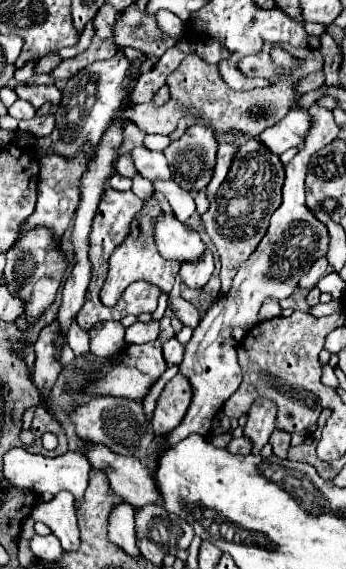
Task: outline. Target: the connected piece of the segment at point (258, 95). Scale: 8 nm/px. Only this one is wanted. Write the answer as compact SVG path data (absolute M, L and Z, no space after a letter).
M269 42L265 43L258 55L246 56L238 63L238 68L246 76L268 78L271 84L268 87L264 87L264 89L234 91L220 77L218 65L210 65L210 63L202 61L196 53L190 53L178 65L178 69L174 69L166 79L166 85L168 85L168 91L170 91L170 99L164 105L156 105L154 101L148 101L148 103L136 105L136 107L132 107L128 111L122 111L118 117L122 121L136 123L138 129L142 129L144 133L168 135L176 127L178 119L190 119L190 121L192 119L202 119L202 121L208 123L208 127L214 129L214 133L230 133L230 131L234 131L234 133L244 135L248 139L258 137L266 127L272 127L272 123L282 121L288 115L288 111L294 107L296 99L300 97L300 93L296 93L298 79L320 71L322 65L324 65L324 57L322 57L320 51L297 49L288 45L288 51L292 52L294 59L298 60L300 65L290 75L276 75L276 69L270 57L272 46L273 44Z

